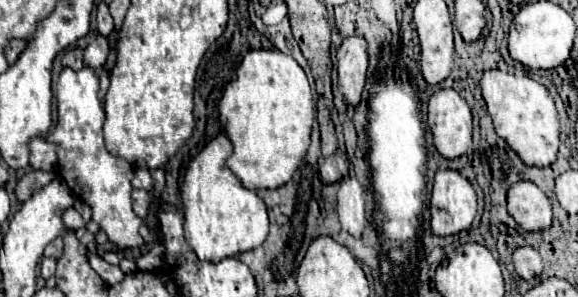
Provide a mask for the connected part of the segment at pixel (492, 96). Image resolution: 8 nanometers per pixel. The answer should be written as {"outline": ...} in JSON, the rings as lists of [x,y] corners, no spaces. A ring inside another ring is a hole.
{"outline":[[[499,69],[485,71],[479,85],[483,89],[483,99],[487,103],[487,111],[493,119],[497,135],[503,137],[507,145],[527,165],[551,165],[559,149],[559,117],[547,87],[527,75],[517,77],[513,73],[503,73]]]}

